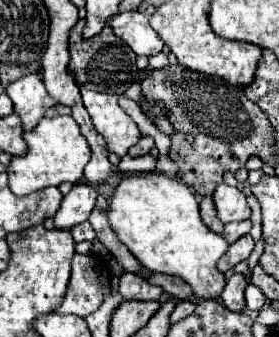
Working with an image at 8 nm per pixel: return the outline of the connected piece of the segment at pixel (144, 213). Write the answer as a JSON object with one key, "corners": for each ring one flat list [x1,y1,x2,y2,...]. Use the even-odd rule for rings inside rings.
{"corners":[[140,173,122,179,110,201,108,219,118,239,132,251,142,267,152,273,184,279,196,299,220,297,226,277,216,269,216,263,226,253,228,243,202,223,198,201,188,185,160,173]]}

